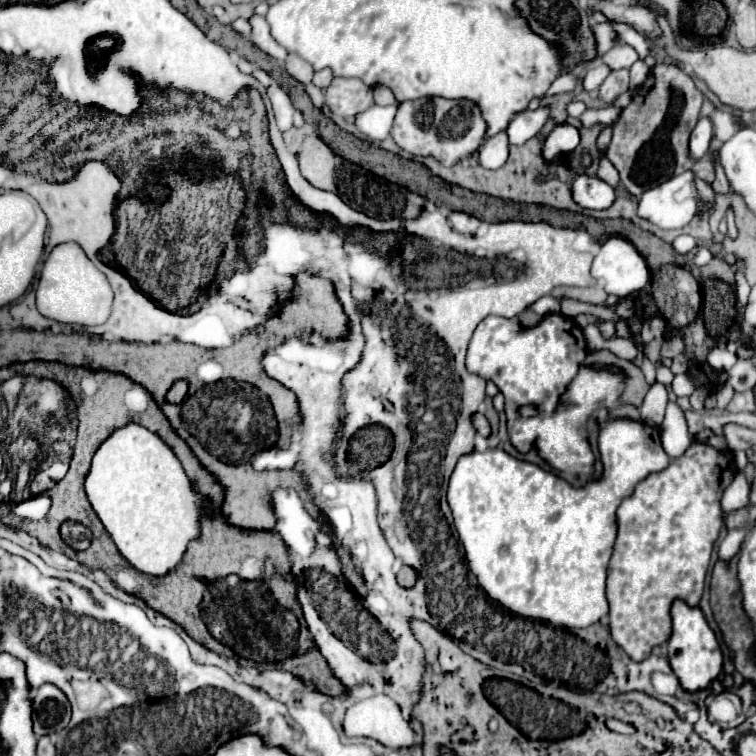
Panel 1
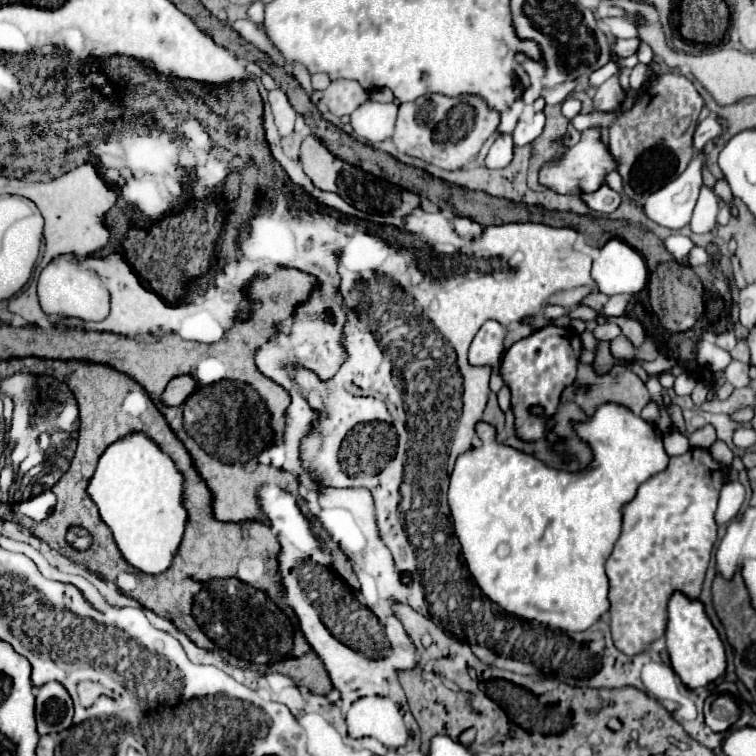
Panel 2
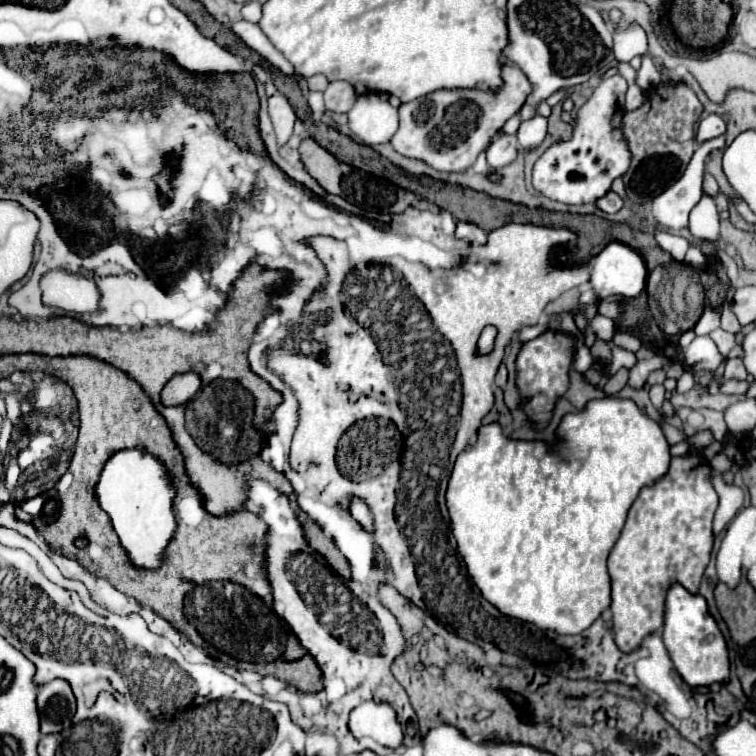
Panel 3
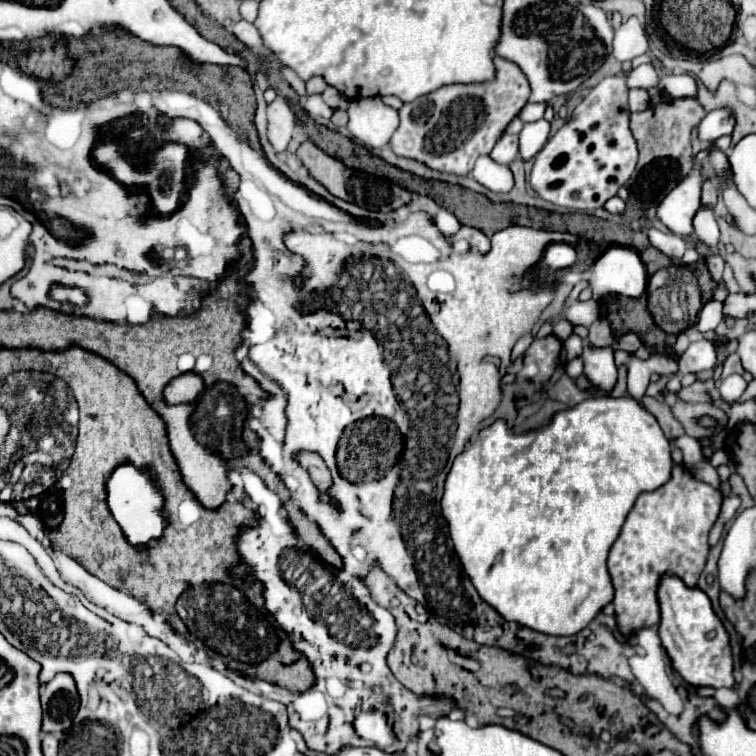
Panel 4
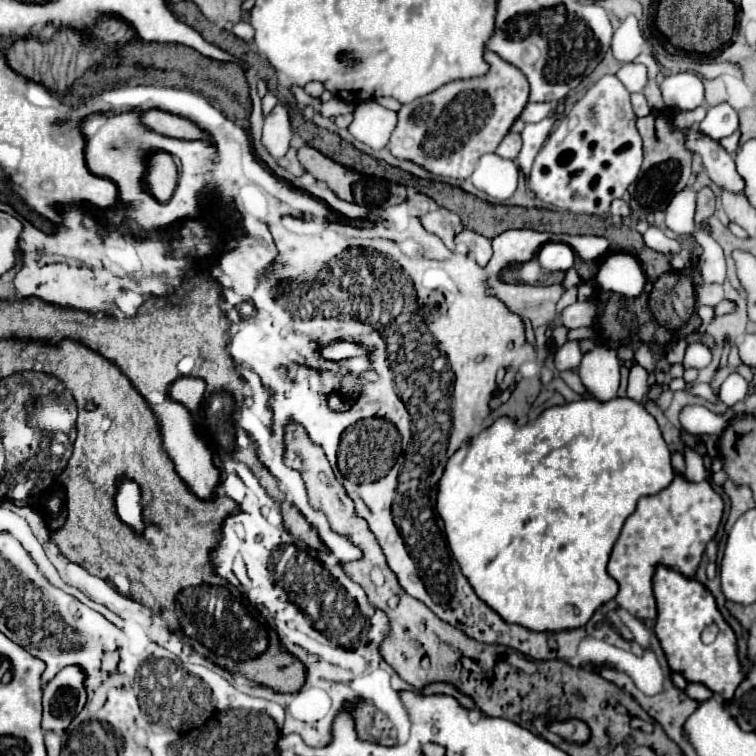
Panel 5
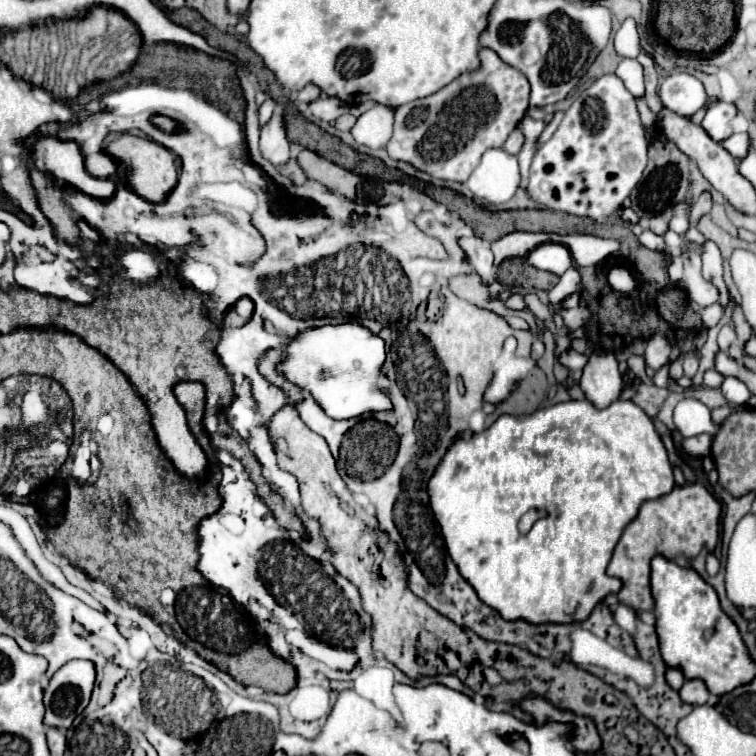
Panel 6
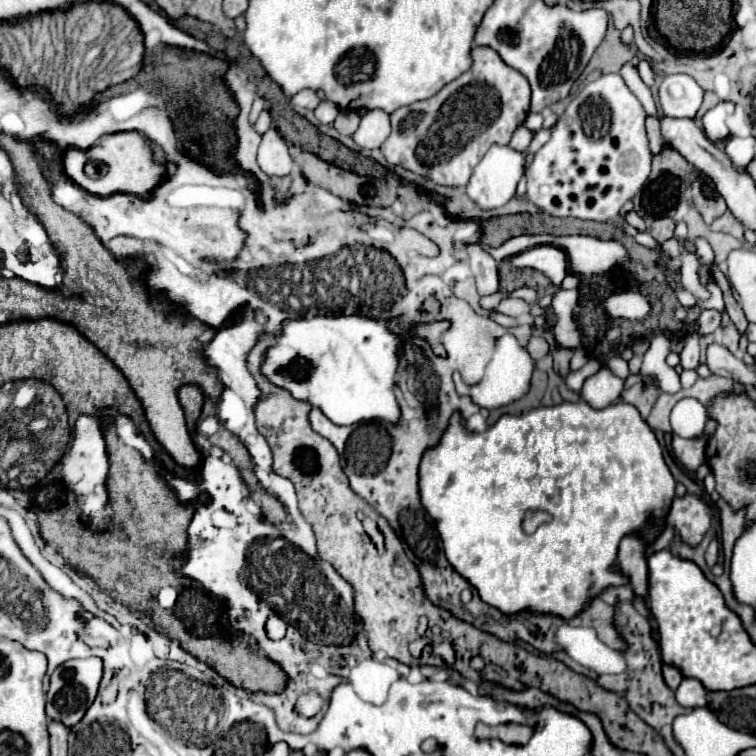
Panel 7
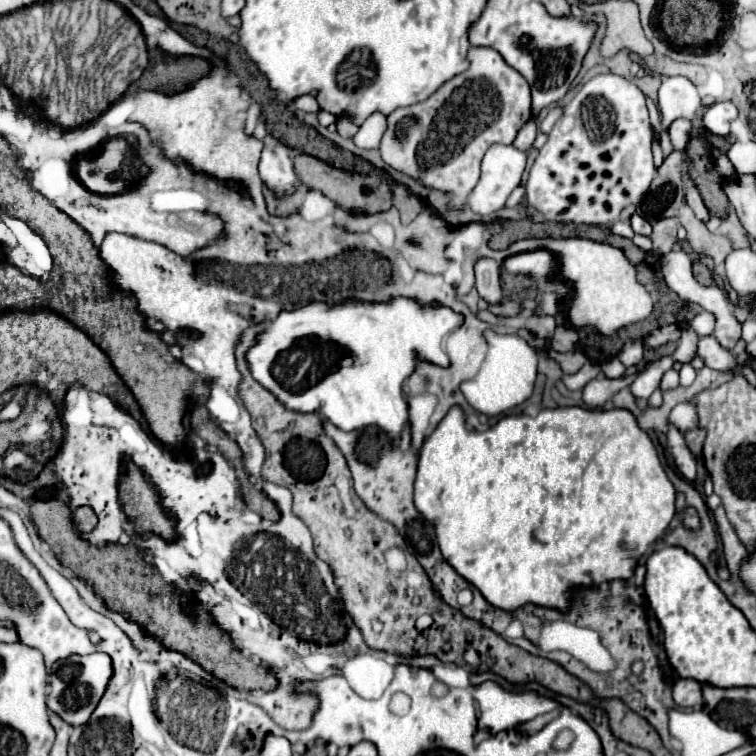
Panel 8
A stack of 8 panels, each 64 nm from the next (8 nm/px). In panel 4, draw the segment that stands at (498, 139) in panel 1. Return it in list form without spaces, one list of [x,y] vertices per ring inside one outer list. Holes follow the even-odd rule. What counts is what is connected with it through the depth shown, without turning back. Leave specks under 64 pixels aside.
[[[502,134],[490,152],[490,158],[494,158],[494,162],[502,162],[502,164],[514,162],[516,156],[518,156],[518,138],[514,138],[512,134]]]

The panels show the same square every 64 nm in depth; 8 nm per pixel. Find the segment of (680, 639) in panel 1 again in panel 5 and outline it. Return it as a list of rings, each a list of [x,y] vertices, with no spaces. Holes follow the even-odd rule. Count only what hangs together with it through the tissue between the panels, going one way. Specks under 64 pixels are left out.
[[[658,566],[654,574],[654,596],[658,602],[656,636],[664,648],[670,668],[674,672],[680,672],[688,682],[700,682],[712,692],[718,692],[730,700],[744,676],[736,654],[734,632],[718,612],[712,594],[698,580],[688,580],[672,568]],[[710,624],[716,624],[720,632],[716,636],[716,642],[704,644],[700,640],[700,634]]]

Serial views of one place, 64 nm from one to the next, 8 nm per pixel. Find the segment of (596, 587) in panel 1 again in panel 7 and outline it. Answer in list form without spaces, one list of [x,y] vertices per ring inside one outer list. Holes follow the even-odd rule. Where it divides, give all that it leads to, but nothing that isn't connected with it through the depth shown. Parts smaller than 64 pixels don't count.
[[[562,402],[556,406],[548,406],[548,408],[536,408],[528,414],[520,414],[520,416],[512,416],[512,414],[504,414],[494,426],[490,426],[484,432],[466,432],[460,414],[456,412],[450,420],[448,430],[444,432],[440,444],[432,450],[428,450],[422,458],[420,464],[420,500],[422,506],[428,510],[428,514],[436,520],[436,528],[444,546],[444,554],[448,558],[448,562],[454,566],[454,570],[458,574],[462,574],[480,594],[480,598],[502,610],[502,614],[512,616],[518,614],[522,610],[534,610],[534,614],[552,614],[552,616],[560,616],[564,620],[570,620],[574,616],[578,616],[598,594],[602,594],[606,588],[610,586],[626,586],[628,578],[622,574],[614,574],[610,572],[610,566],[616,562],[616,552],[618,552],[618,544],[622,540],[622,536],[646,526],[646,540],[652,542],[664,528],[664,514],[674,498],[674,478],[664,462],[662,456],[662,446],[656,440],[656,434],[652,432],[650,424],[642,418],[642,414],[638,412],[636,406],[628,404],[628,402],[616,402],[604,410],[594,410],[588,402]],[[528,510],[544,510],[548,514],[552,514],[552,522],[538,526],[538,530],[534,534],[524,534],[522,532],[522,518]]]

